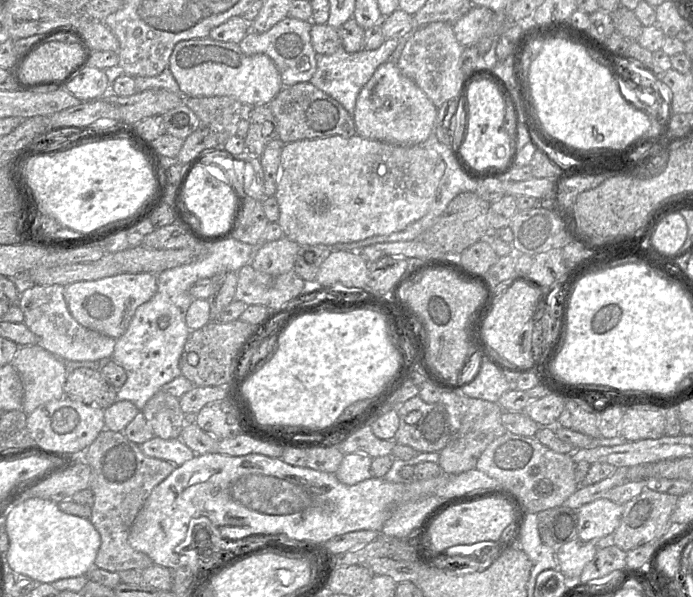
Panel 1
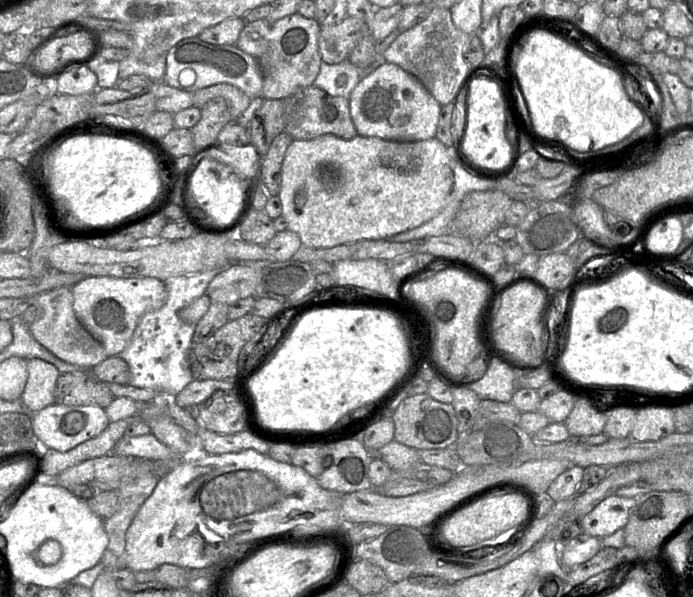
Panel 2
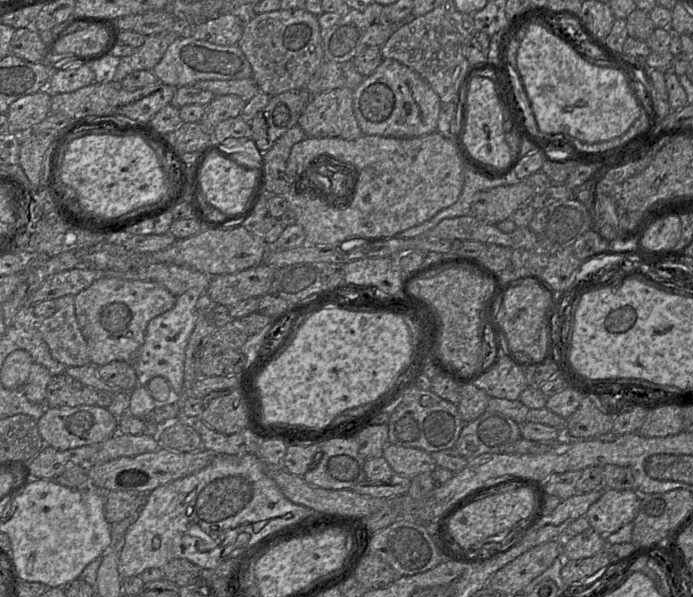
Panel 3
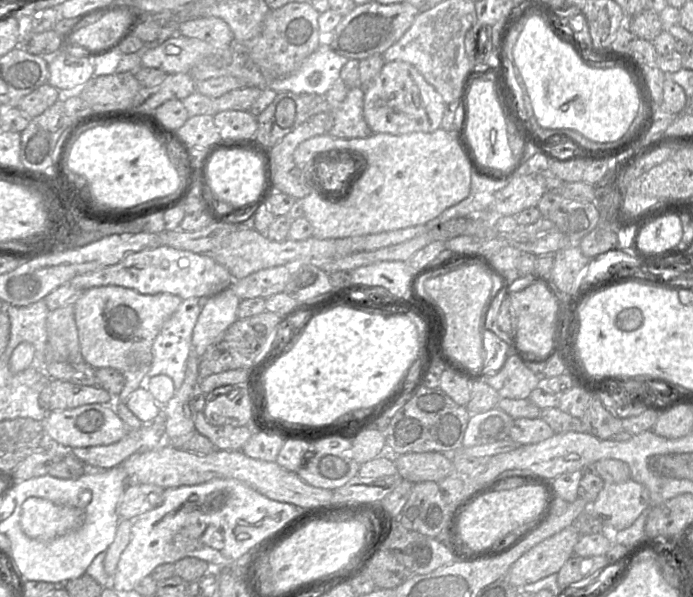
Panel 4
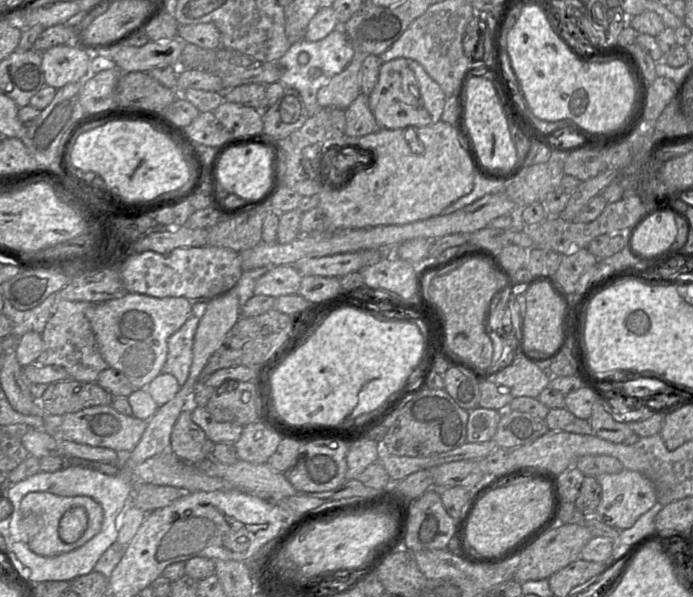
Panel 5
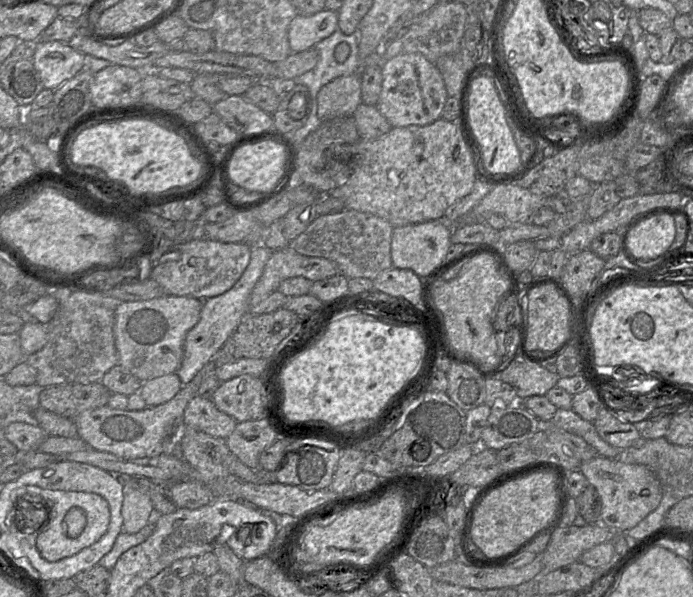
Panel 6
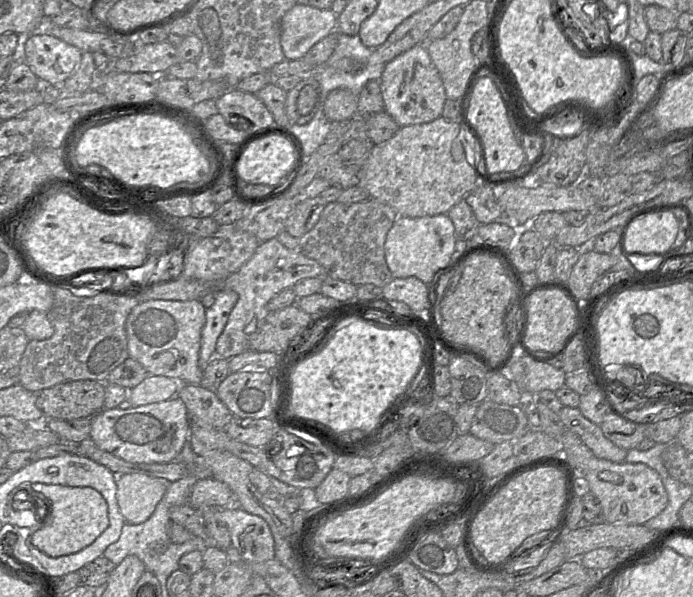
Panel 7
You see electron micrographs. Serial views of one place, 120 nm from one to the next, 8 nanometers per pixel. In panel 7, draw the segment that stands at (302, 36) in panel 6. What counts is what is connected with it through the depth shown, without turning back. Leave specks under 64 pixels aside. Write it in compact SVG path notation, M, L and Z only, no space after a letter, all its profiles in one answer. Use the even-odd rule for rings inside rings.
M295 4L281 22L281 47L288 60L302 59L320 40L337 28L338 16L331 9Z

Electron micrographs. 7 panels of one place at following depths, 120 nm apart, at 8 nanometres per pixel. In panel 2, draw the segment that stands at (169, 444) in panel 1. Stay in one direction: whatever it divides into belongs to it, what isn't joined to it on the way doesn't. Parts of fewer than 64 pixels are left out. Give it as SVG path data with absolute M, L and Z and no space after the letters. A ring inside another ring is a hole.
M152 433L141 436L123 436L115 445L114 454L125 457L139 457L150 460L165 460L178 455L160 442Z

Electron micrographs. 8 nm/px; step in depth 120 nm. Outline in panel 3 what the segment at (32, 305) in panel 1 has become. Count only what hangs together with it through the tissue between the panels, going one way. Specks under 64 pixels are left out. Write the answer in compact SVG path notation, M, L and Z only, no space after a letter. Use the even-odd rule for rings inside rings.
M73 295L55 299L55 313L42 319L39 327L51 356L67 367L91 363L87 343L76 318L74 299Z

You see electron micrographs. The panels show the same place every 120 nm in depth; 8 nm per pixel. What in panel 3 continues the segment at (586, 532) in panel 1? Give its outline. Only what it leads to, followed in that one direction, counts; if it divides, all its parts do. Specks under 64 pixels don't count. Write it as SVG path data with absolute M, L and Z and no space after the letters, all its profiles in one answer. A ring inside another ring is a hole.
M603 489L601 497L591 505L586 513L592 528L601 535L610 535L633 522L642 502L642 495L633 490Z

